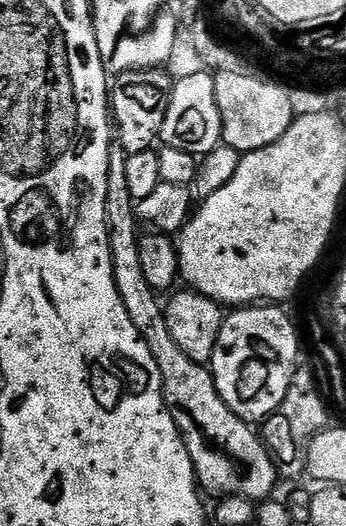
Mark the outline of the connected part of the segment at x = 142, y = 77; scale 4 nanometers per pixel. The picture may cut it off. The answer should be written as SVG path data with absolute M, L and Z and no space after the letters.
M146 69L144 71L125 71L116 76L111 83L111 119L115 124L116 138L123 145L126 155L143 153L150 150L161 138L163 121L167 113L169 98L173 92L174 76L169 76L165 69Z

